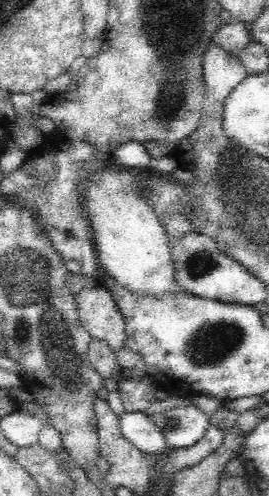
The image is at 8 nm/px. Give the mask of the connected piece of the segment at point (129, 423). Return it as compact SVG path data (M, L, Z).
M125 412L119 425L125 439L147 454L166 455L169 451L164 432L145 412Z

